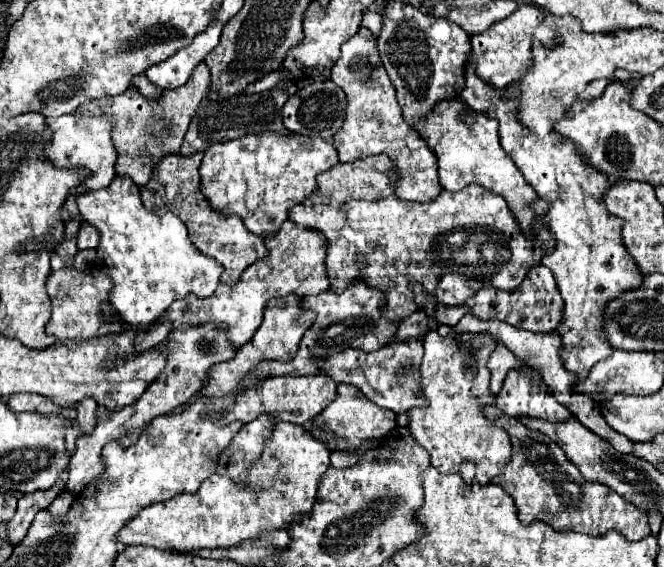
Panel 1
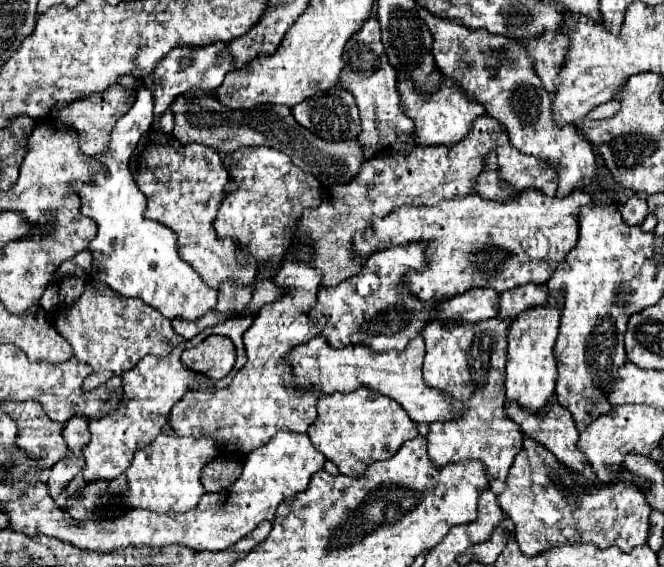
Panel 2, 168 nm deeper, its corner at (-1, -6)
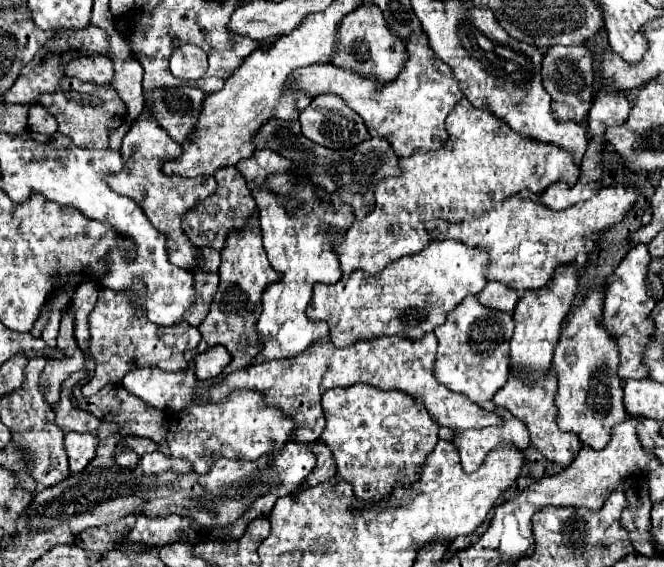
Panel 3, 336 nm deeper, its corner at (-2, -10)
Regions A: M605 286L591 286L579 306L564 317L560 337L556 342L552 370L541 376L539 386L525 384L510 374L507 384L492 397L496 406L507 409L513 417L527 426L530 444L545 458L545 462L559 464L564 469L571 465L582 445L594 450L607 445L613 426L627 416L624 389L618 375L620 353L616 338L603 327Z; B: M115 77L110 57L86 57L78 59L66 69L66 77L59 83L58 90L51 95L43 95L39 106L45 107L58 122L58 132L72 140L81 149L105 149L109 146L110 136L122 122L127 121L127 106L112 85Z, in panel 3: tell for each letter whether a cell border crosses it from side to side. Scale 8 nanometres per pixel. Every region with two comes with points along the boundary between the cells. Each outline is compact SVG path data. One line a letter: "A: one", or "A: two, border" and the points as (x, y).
A: two, border (552, 369), (557, 381), (554, 395), (556, 422), (564, 430), (572, 431), (582, 444)
B: two, border (66, 75), (74, 76), (82, 81), (97, 85), (104, 83), (111, 85)

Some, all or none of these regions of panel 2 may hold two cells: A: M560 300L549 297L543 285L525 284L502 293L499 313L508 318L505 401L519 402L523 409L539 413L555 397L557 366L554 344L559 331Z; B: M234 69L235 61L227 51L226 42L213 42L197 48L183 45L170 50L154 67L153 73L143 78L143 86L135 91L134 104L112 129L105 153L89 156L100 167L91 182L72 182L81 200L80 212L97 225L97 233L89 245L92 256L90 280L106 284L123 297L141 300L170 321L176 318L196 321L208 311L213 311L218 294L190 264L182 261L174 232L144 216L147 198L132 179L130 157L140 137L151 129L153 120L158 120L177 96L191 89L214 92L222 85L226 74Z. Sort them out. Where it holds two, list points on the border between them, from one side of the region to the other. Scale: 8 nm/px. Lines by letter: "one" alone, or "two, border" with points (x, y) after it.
A: two, border (549, 297), (544, 304), (526, 309), (510, 322)
B: two, border (143, 86), (146, 86), (152, 92), (153, 119)

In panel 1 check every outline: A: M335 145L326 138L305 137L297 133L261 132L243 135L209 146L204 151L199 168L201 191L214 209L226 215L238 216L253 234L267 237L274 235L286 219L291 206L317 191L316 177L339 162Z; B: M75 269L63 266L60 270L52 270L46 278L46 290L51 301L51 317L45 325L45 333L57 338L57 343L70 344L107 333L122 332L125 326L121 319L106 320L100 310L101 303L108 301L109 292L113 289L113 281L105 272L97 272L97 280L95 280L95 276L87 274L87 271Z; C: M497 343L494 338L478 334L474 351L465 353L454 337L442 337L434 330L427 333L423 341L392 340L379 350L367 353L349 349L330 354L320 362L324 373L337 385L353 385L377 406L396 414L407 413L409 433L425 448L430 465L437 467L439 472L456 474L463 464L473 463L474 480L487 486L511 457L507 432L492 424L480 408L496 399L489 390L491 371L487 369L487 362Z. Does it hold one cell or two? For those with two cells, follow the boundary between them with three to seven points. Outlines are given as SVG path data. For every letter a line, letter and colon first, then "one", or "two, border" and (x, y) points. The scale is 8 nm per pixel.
A: one
B: one
C: two, border (422, 341), (418, 393), (425, 403), (411, 407), (407, 412)

